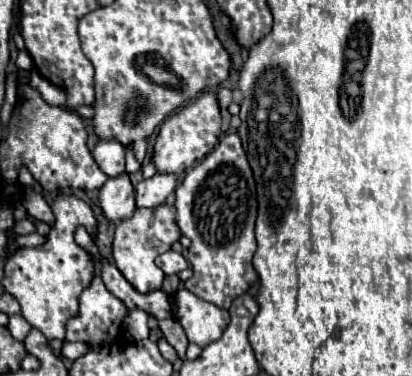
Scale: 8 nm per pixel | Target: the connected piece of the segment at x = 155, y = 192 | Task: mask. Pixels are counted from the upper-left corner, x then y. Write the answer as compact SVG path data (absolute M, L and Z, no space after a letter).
M157 172L155 176L141 180L141 182L135 186L135 190L137 190L137 194L135 194L137 206L155 208L155 206L163 204L165 198L175 190L177 178L179 178L177 174Z

